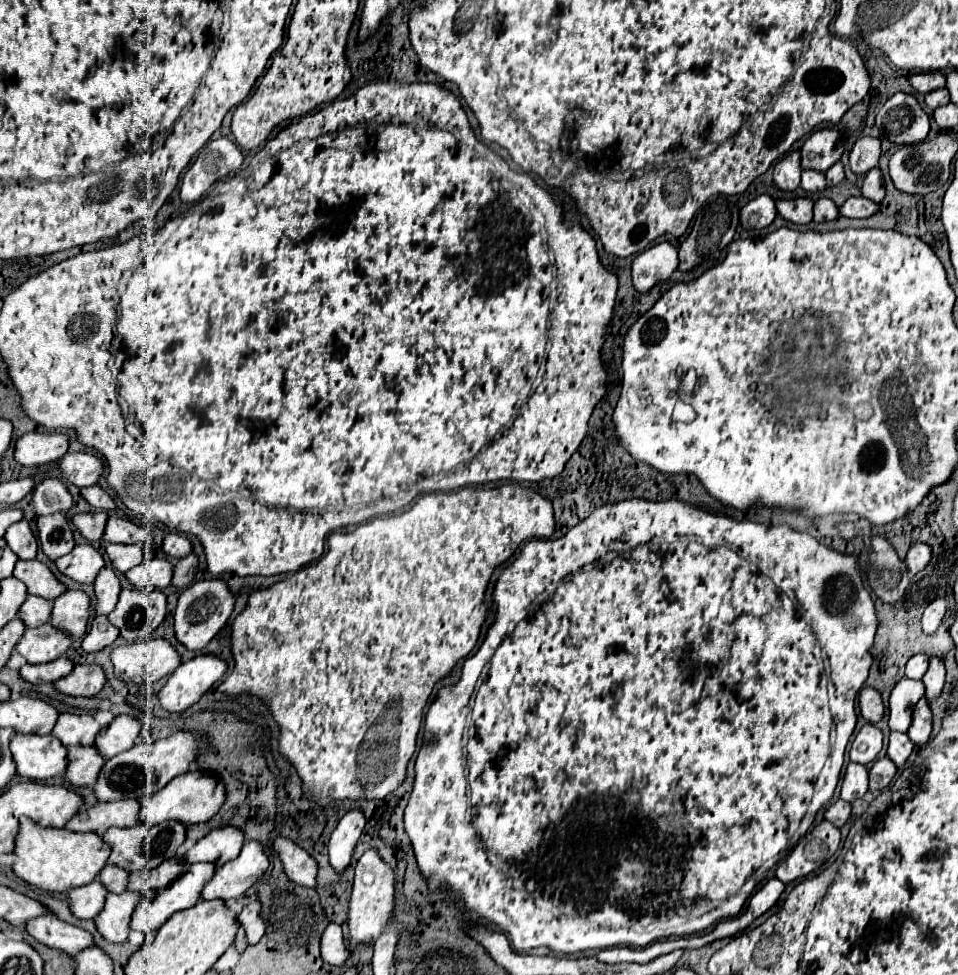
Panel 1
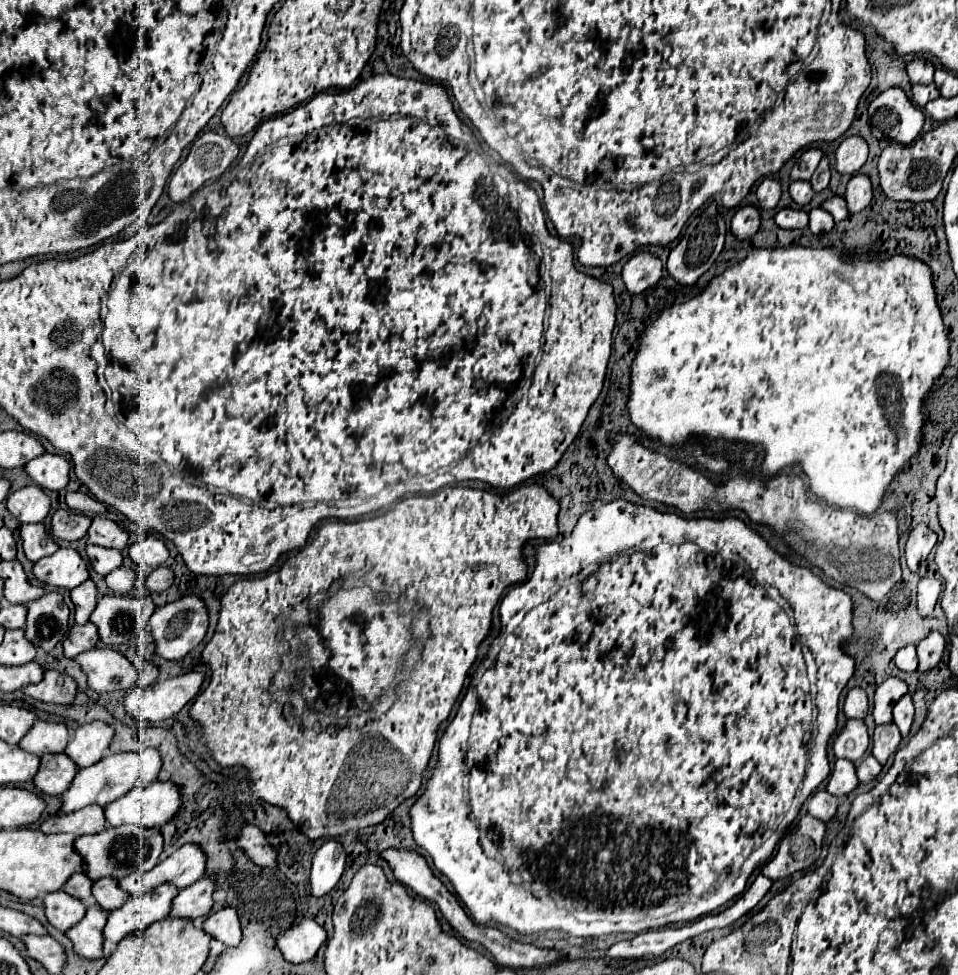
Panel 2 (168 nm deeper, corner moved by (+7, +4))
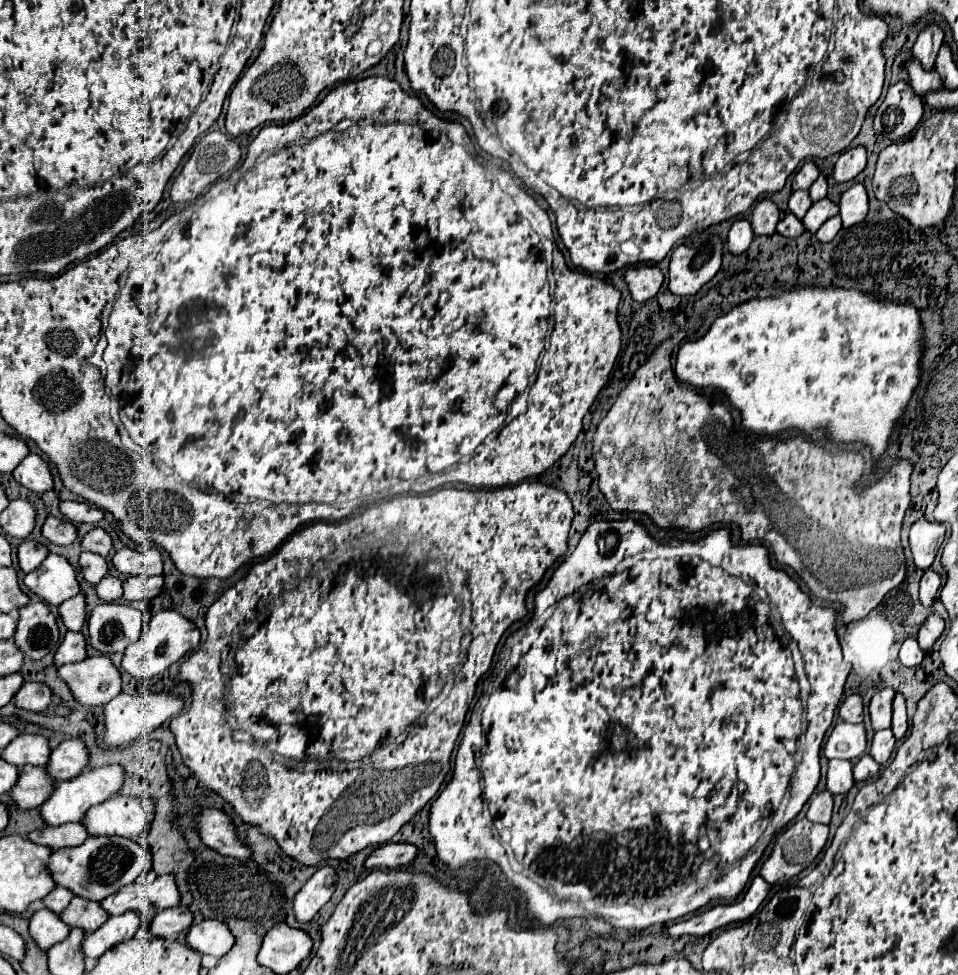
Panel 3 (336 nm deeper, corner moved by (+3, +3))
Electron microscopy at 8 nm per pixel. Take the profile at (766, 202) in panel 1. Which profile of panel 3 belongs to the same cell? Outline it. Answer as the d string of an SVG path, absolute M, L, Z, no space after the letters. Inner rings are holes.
M736 220L728 232L728 248L732 254L746 252L750 242L754 240L754 230L750 220Z

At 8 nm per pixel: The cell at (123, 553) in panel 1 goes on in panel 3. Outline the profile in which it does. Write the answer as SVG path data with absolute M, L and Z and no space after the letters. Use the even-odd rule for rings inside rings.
M82 552L80 554L80 572L90 584L98 584L110 572L110 568L108 568L106 558L102 558L102 556L94 554L94 552L92 554Z

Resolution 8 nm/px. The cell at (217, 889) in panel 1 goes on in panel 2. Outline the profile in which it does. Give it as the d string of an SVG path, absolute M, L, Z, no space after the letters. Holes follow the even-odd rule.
M210 877L200 879L198 883L186 887L186 891L180 891L174 897L168 917L192 919L192 921L204 917L212 907L212 891L214 891L214 881Z

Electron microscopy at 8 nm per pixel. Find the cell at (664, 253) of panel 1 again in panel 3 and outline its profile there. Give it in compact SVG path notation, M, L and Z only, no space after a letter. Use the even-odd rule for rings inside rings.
M632 266L626 270L626 284L636 302L654 298L664 282L664 274L658 266Z

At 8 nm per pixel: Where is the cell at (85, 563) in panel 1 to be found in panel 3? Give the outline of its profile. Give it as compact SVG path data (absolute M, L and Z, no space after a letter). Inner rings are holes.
M50 554L36 570L26 574L24 584L50 606L58 606L80 592L76 568L58 554Z

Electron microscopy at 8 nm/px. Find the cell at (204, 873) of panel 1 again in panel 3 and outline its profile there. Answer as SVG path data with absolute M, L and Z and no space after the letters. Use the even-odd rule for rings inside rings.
M148 908L148 912L124 912L122 916L110 916L104 926L100 926L96 932L90 932L82 944L82 952L86 958L100 958L106 950L110 950L114 944L126 942L134 938L140 926L150 926L150 920L154 920L156 912L154 908Z

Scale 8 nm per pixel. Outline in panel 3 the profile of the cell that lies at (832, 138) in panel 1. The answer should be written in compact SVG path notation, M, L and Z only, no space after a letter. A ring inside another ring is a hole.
M806 162L806 164L798 170L798 174L794 176L792 188L794 188L794 190L808 190L808 188L814 184L814 180L818 178L818 174L820 174L818 166L816 166L814 162Z

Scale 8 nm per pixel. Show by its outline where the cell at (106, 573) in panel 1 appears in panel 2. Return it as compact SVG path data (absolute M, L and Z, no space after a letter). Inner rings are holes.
M88 579L86 583L82 583L80 587L70 591L70 599L76 607L76 619L74 619L76 625L84 625L96 607L96 599L98 599L96 585Z

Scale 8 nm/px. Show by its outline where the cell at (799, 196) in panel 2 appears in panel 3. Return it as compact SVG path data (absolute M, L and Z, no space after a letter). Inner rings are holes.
M794 190L788 202L788 208L792 214L796 214L798 218L804 218L804 214L808 212L808 208L812 206L812 200L808 196L808 190Z

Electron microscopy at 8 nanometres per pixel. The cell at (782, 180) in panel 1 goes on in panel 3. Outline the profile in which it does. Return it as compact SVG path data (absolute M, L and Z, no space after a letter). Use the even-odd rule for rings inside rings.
M770 198L760 200L750 218L754 234L772 234L778 220L780 220L780 210Z

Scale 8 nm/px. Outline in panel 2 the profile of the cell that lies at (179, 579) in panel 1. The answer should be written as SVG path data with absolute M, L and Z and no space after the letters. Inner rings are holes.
M156 567L152 573L148 573L146 579L136 577L134 581L134 591L144 593L146 591L166 591L174 581L174 573L168 567Z

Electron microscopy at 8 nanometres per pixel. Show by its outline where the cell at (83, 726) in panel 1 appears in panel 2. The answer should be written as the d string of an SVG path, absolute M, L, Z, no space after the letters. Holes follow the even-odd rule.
M36 721L32 729L24 735L18 747L26 753L42 757L44 753L62 753L70 739L70 729L62 723Z

